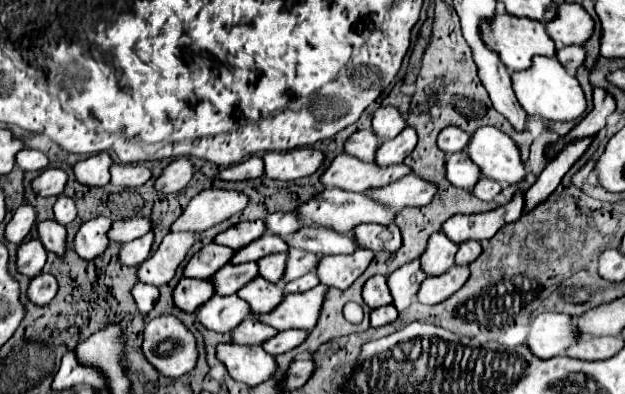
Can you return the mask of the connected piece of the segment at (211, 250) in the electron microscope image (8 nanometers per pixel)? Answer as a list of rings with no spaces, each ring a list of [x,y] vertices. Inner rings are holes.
[[[207,244],[199,252],[191,256],[191,260],[183,268],[183,278],[197,278],[207,280],[213,272],[217,272],[223,264],[229,262],[235,250],[219,246],[219,244]]]

